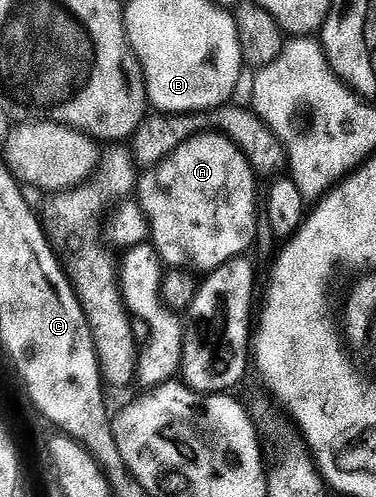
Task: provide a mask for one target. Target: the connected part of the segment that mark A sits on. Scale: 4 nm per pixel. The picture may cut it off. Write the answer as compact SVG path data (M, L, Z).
M218 132L195 134L188 142L178 146L164 162L160 162L158 166L154 167L153 173L144 174L147 175L144 178L142 175L137 182L137 202L150 222L149 238L154 245L155 253L168 267L191 268L187 266L196 266L197 269L203 270L202 272L210 272L217 269L218 266L224 266L226 262L231 262L248 253L247 249L255 242L255 182L257 183L257 175L252 170L249 160L240 152L237 144L231 142L230 138L226 138L224 134Z

